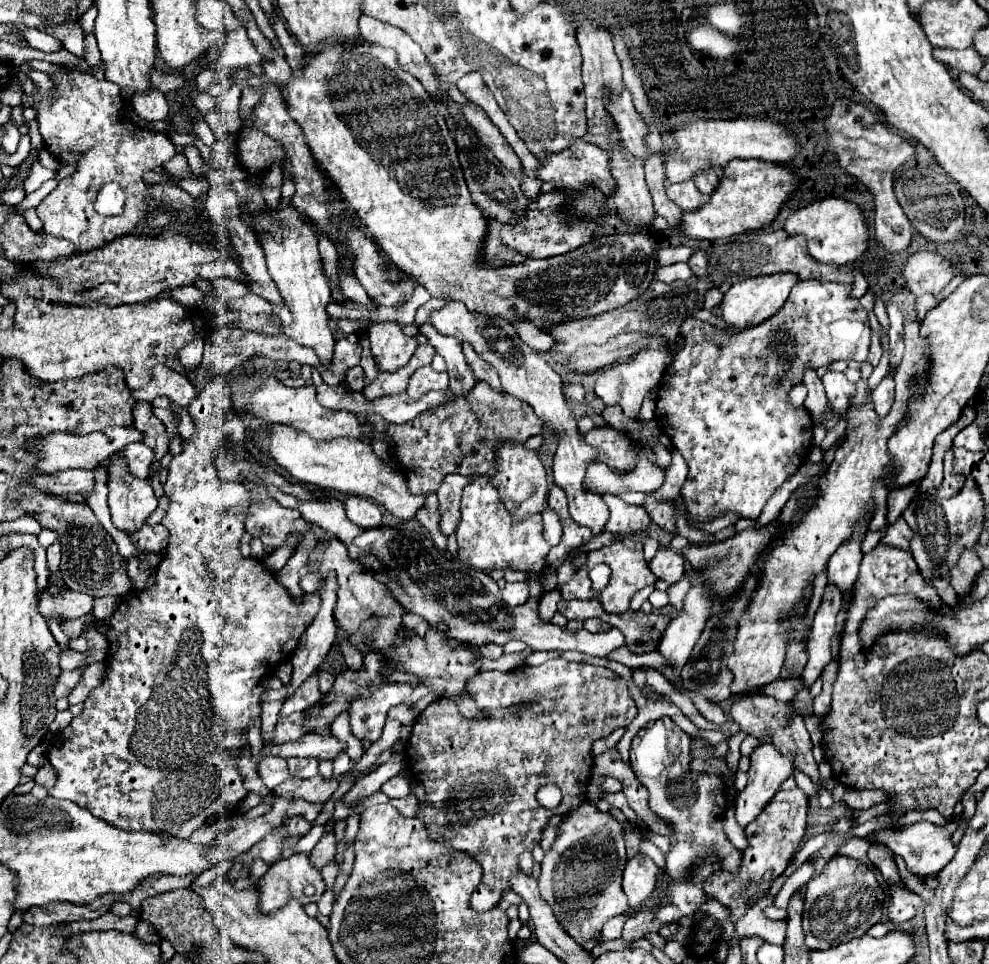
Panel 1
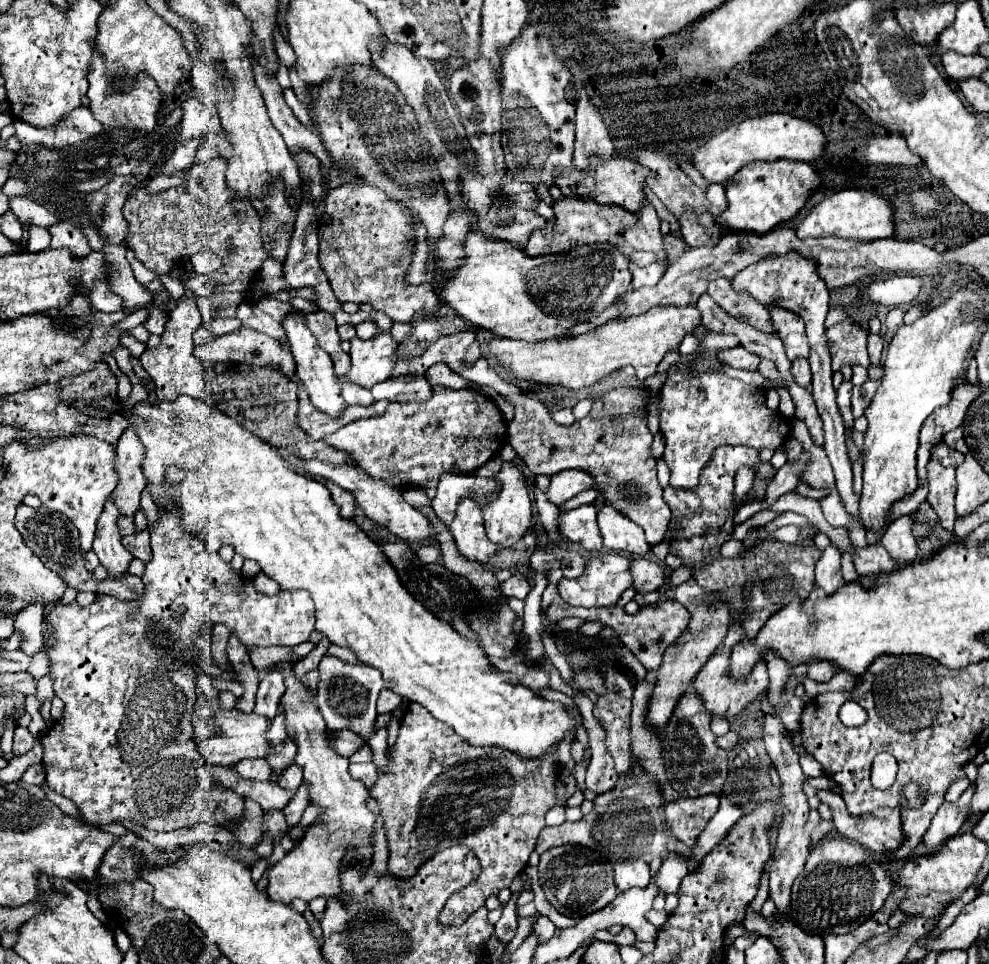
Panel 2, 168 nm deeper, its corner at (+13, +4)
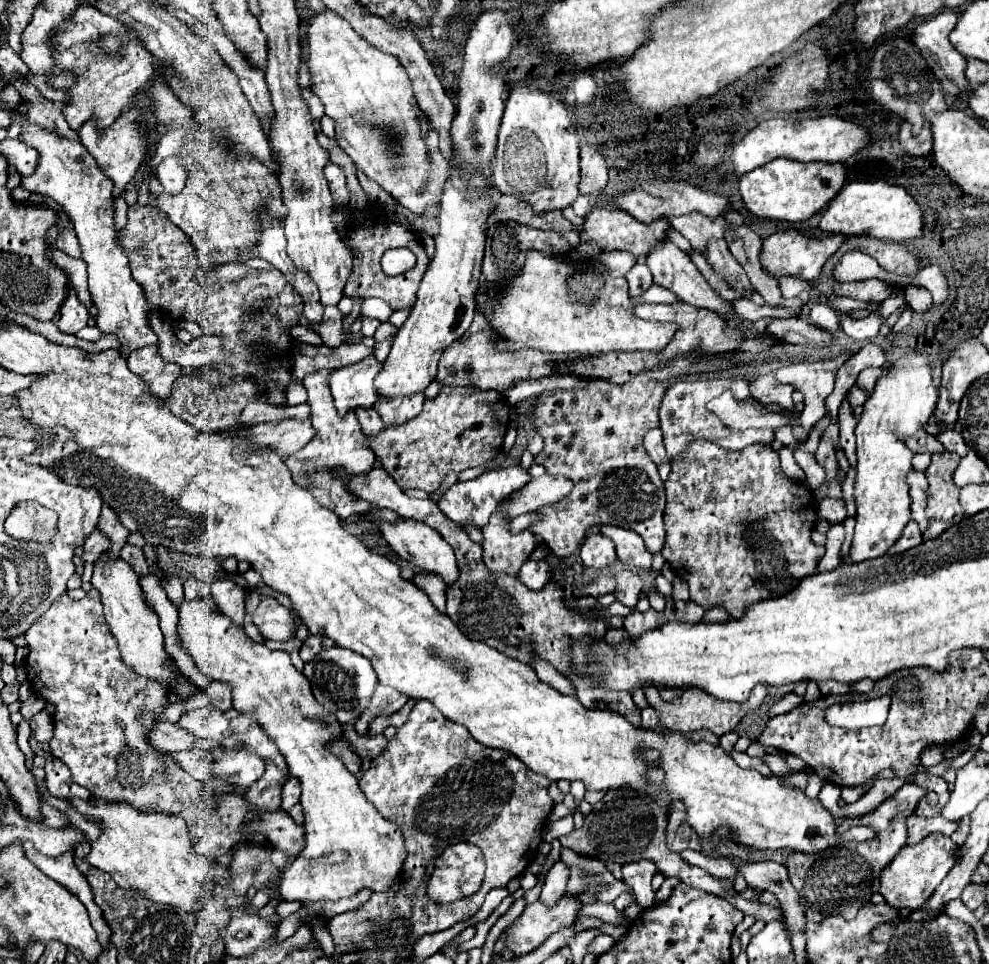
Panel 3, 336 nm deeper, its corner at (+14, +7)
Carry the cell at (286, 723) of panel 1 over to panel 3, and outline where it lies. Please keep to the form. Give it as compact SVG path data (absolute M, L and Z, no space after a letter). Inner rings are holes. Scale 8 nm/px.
M208 705L204 709L192 709L192 711L182 713L176 725L198 739L222 741L230 735L228 721L226 721L224 713L212 705Z

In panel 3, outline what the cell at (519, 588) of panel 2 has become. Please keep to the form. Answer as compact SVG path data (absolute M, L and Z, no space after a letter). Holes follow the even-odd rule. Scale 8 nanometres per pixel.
M528 560L522 565L518 579L529 589L540 591L550 581L550 565L546 561Z

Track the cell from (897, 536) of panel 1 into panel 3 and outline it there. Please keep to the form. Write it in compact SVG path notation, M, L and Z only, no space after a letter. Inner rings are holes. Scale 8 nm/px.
M910 521L910 523L904 527L902 537L898 539L898 543L896 543L888 553L902 553L902 551L912 549L912 547L916 547L916 545L920 545L920 543L922 543L922 531L920 531L920 527L918 527L916 521Z

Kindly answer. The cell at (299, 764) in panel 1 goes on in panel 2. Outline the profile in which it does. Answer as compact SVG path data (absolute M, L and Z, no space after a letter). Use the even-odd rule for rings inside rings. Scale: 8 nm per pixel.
M295 762L289 764L287 768L283 768L283 772L279 774L279 786L281 788L289 788L289 790L297 790L299 784L303 782L303 768L299 768Z

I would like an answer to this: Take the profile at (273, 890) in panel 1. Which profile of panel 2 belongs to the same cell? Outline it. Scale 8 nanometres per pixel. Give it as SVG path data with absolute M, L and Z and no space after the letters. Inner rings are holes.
M281 662L279 668L285 676L285 694L281 698L283 710L287 712L287 734L297 742L297 756L295 762L305 770L305 780L311 784L309 798L313 804L323 806L327 812L317 818L315 826L309 828L297 848L285 854L283 860L273 864L267 872L269 884L267 884L267 896L271 900L279 900L289 904L293 898L301 898L305 902L311 902L317 896L335 896L341 892L339 888L339 864L343 862L345 846L355 844L357 846L357 858L363 860L363 864L369 864L373 848L371 848L371 836L373 836L373 822L375 816L367 810L365 800L369 796L369 790L363 786L363 782L353 780L349 776L349 760L339 756L327 742L327 726L325 720L313 702L311 692L297 680L291 672L291 662Z

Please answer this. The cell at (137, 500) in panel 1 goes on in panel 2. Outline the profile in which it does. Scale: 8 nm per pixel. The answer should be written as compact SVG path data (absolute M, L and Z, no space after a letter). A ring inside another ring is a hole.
M109 498L105 502L101 518L97 520L97 534L93 540L93 550L97 552L101 564L107 566L109 576L125 574L129 562L133 560L131 552L127 552L127 548L123 548L123 542L121 542L121 534L117 526L119 516L121 516L119 508L115 508L113 500Z

